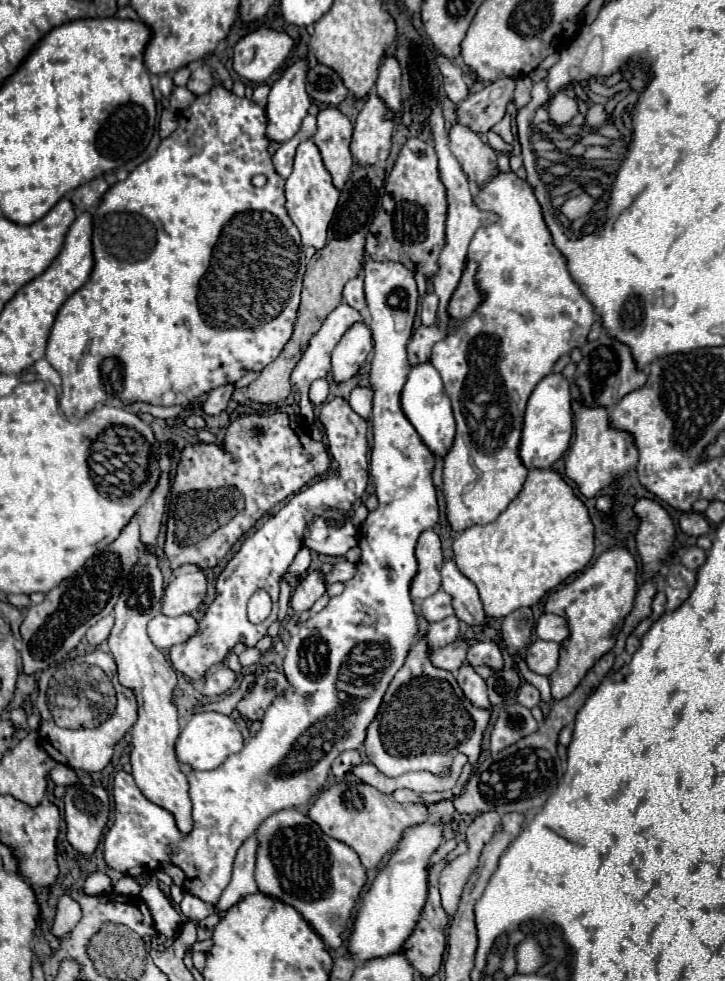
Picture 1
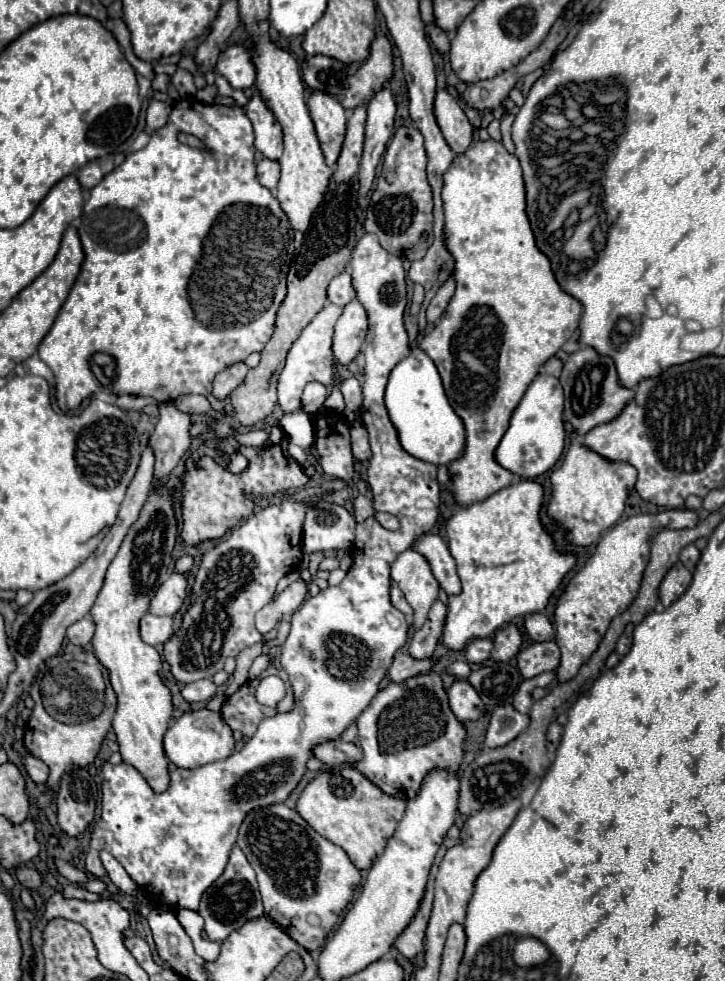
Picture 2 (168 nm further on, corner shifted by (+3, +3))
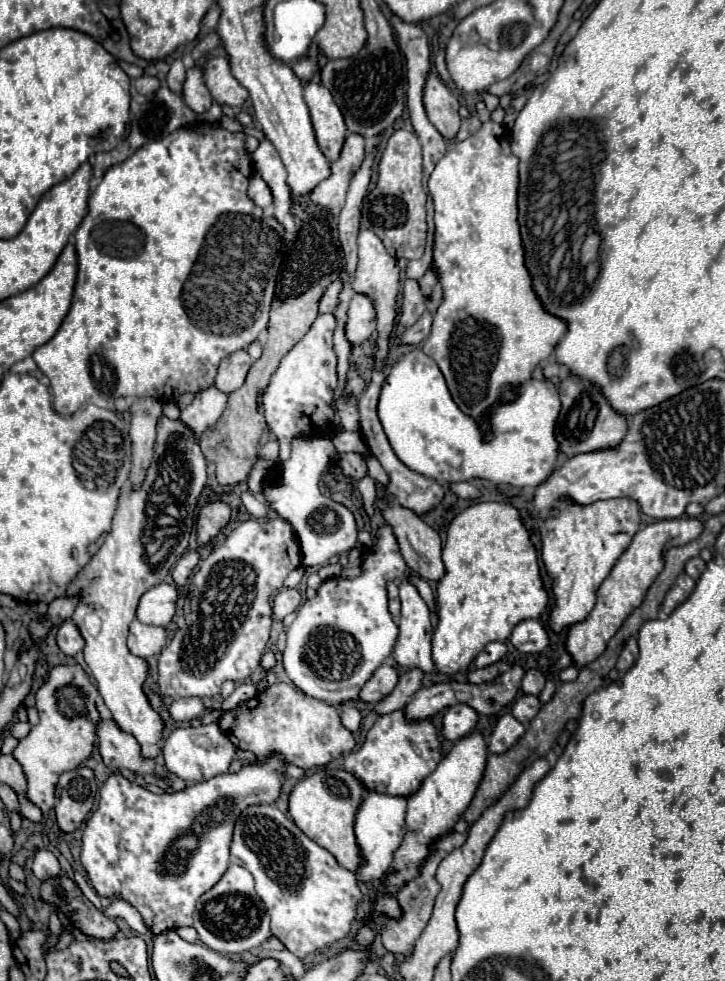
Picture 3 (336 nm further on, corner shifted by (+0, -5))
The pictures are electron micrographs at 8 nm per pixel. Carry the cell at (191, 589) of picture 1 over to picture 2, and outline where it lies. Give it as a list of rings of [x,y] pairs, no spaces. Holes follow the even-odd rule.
[[[173,572],[155,592],[155,598],[149,604],[149,612],[157,616],[173,616],[187,594],[187,578],[179,572]]]

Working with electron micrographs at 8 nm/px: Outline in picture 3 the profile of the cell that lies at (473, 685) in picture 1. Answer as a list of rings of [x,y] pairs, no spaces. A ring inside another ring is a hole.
[[[466,704],[450,706],[444,714],[442,734],[448,740],[460,740],[474,730],[476,722],[478,722],[478,712],[472,706],[466,706]]]

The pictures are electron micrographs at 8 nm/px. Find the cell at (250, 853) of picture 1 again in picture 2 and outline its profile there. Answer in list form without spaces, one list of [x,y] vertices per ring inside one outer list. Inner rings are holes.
[[[233,846],[225,872],[203,894],[197,912],[203,916],[205,934],[213,942],[223,942],[231,932],[235,932],[239,926],[243,926],[243,922],[263,916],[263,902],[261,902],[261,894],[257,888],[255,872],[239,846]]]

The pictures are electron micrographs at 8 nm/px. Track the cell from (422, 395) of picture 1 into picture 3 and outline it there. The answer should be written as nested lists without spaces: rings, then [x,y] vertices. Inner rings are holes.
[[[420,348],[398,360],[382,386],[378,416],[394,454],[414,472],[436,482],[486,480],[516,488],[536,488],[550,478],[558,460],[554,426],[560,414],[558,390],[550,380],[528,380],[520,386],[518,398],[490,410],[494,440],[484,442],[482,426],[462,414],[454,404],[444,376],[436,362]]]

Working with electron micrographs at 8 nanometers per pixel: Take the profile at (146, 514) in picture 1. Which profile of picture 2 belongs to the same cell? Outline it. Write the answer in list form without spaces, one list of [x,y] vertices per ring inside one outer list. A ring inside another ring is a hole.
[[[163,402],[159,406],[161,416],[157,420],[157,426],[151,434],[151,446],[157,458],[155,464],[155,484],[161,486],[171,470],[177,466],[181,456],[191,446],[191,424],[193,418],[187,412],[177,410],[171,402]]]

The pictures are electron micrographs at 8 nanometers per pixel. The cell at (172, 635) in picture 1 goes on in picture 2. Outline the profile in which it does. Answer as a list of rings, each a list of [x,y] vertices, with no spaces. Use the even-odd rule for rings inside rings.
[[[145,614],[139,624],[141,640],[149,646],[159,646],[173,636],[173,618],[171,616],[155,616]]]

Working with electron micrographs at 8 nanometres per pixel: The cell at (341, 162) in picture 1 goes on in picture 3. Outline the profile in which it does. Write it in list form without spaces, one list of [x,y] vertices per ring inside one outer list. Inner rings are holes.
[[[308,84],[304,88],[304,100],[310,108],[318,146],[322,154],[334,162],[340,156],[348,132],[344,116],[336,106],[332,94],[322,84]]]

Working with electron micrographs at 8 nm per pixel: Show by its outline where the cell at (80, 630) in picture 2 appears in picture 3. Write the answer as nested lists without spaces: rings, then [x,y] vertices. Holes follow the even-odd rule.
[[[66,620],[66,622],[58,628],[56,640],[58,640],[60,650],[62,650],[64,654],[68,654],[68,656],[74,656],[74,654],[82,652],[82,650],[84,650],[84,644],[86,644],[84,638],[82,638],[82,634],[80,634],[80,630],[78,630],[78,626],[76,626],[72,620]]]

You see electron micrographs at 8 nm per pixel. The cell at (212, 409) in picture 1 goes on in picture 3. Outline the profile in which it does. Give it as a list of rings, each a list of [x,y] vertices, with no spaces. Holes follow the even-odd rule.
[[[240,350],[238,354],[230,354],[230,358],[224,358],[220,362],[218,376],[216,376],[216,388],[224,394],[232,394],[244,384],[250,366],[252,366],[252,358],[248,356],[248,352]]]

